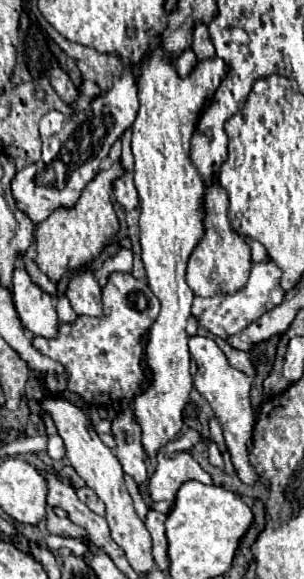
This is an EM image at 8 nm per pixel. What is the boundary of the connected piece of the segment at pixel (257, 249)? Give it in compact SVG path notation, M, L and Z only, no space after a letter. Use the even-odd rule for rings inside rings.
M245 237L245 241L247 241L247 245L251 247L251 257L253 257L253 261L267 261L267 259L269 259L265 247L263 247L259 241L253 241L253 239L249 239L249 237Z

